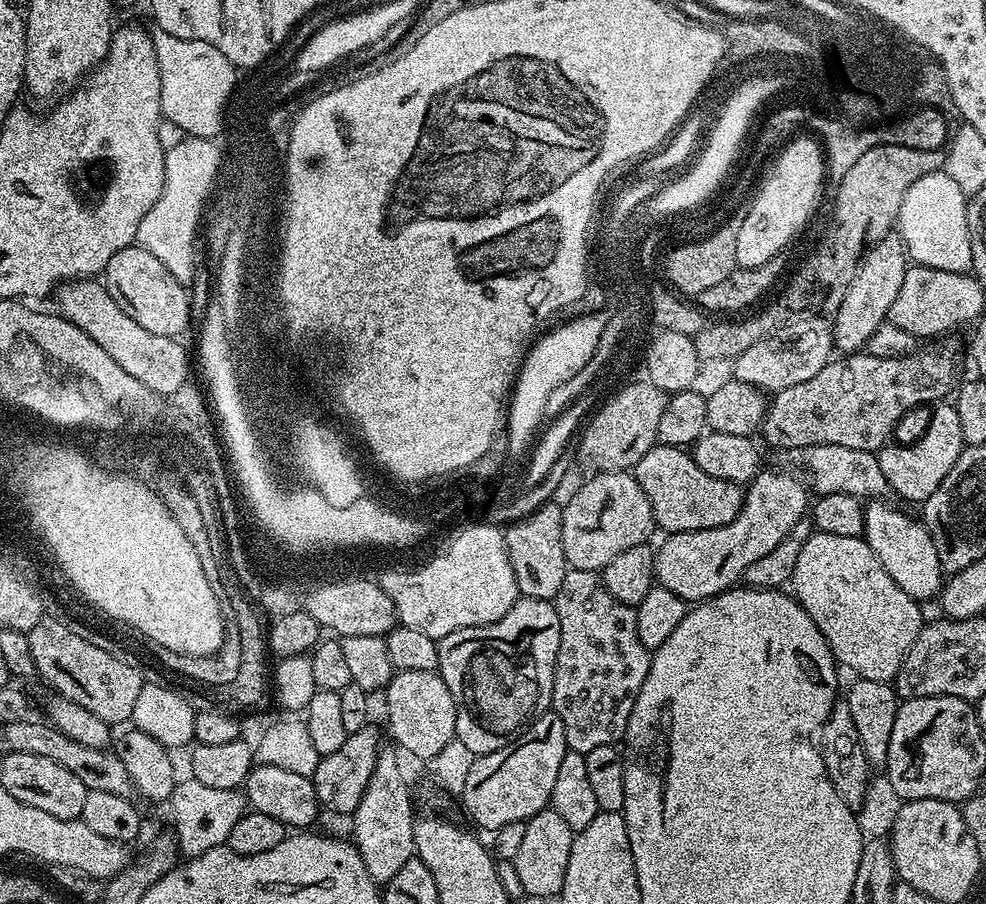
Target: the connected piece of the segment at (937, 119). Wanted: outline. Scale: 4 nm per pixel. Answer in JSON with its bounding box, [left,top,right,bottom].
[810,107,950,182]

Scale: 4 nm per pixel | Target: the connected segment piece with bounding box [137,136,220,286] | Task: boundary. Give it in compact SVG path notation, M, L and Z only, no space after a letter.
M185 136L178 146L165 151L163 192L159 196L158 202L147 211L146 217L139 223L137 243L141 247L150 250L162 262L162 266L166 266L166 270L170 270L170 274L174 275L177 282L185 286L191 285L198 275L198 267L196 268L196 235L201 235L202 220L200 224L200 218L202 216L203 219L205 215L211 197L210 192L220 168L220 148L216 143L215 139L207 136Z

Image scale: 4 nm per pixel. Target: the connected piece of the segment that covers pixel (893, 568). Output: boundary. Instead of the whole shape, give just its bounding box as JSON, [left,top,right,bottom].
[863,498,946,602]

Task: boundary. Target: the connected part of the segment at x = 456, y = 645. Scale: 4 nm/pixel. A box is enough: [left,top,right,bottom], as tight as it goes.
[438,596,560,756]

